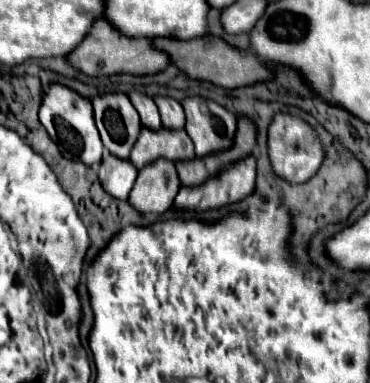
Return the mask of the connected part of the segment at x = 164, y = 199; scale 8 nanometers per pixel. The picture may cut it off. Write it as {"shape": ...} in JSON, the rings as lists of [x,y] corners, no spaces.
{"shape":[[[156,162],[156,166],[146,166],[144,170],[138,172],[138,178],[130,192],[128,202],[140,214],[164,214],[172,206],[178,190],[180,190],[180,180],[172,162]]]}

